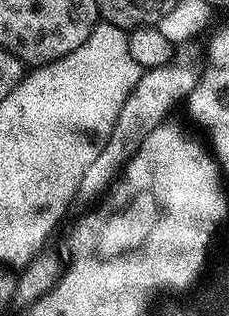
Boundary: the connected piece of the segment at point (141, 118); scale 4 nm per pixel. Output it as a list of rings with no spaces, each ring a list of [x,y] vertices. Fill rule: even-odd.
[[[170,60],[161,66],[146,69],[142,73],[140,80],[135,84],[131,96],[119,108],[119,120],[115,120],[115,128],[111,128],[111,136],[107,136],[107,144],[103,144],[103,152],[95,156],[92,164],[85,166],[81,190],[101,190],[106,191],[112,185],[113,179],[117,176],[121,167],[128,162],[129,157],[147,140],[155,128],[159,128],[161,123],[170,117],[169,114],[181,101],[188,99],[192,95],[199,81],[199,68],[193,62],[176,62]]]

